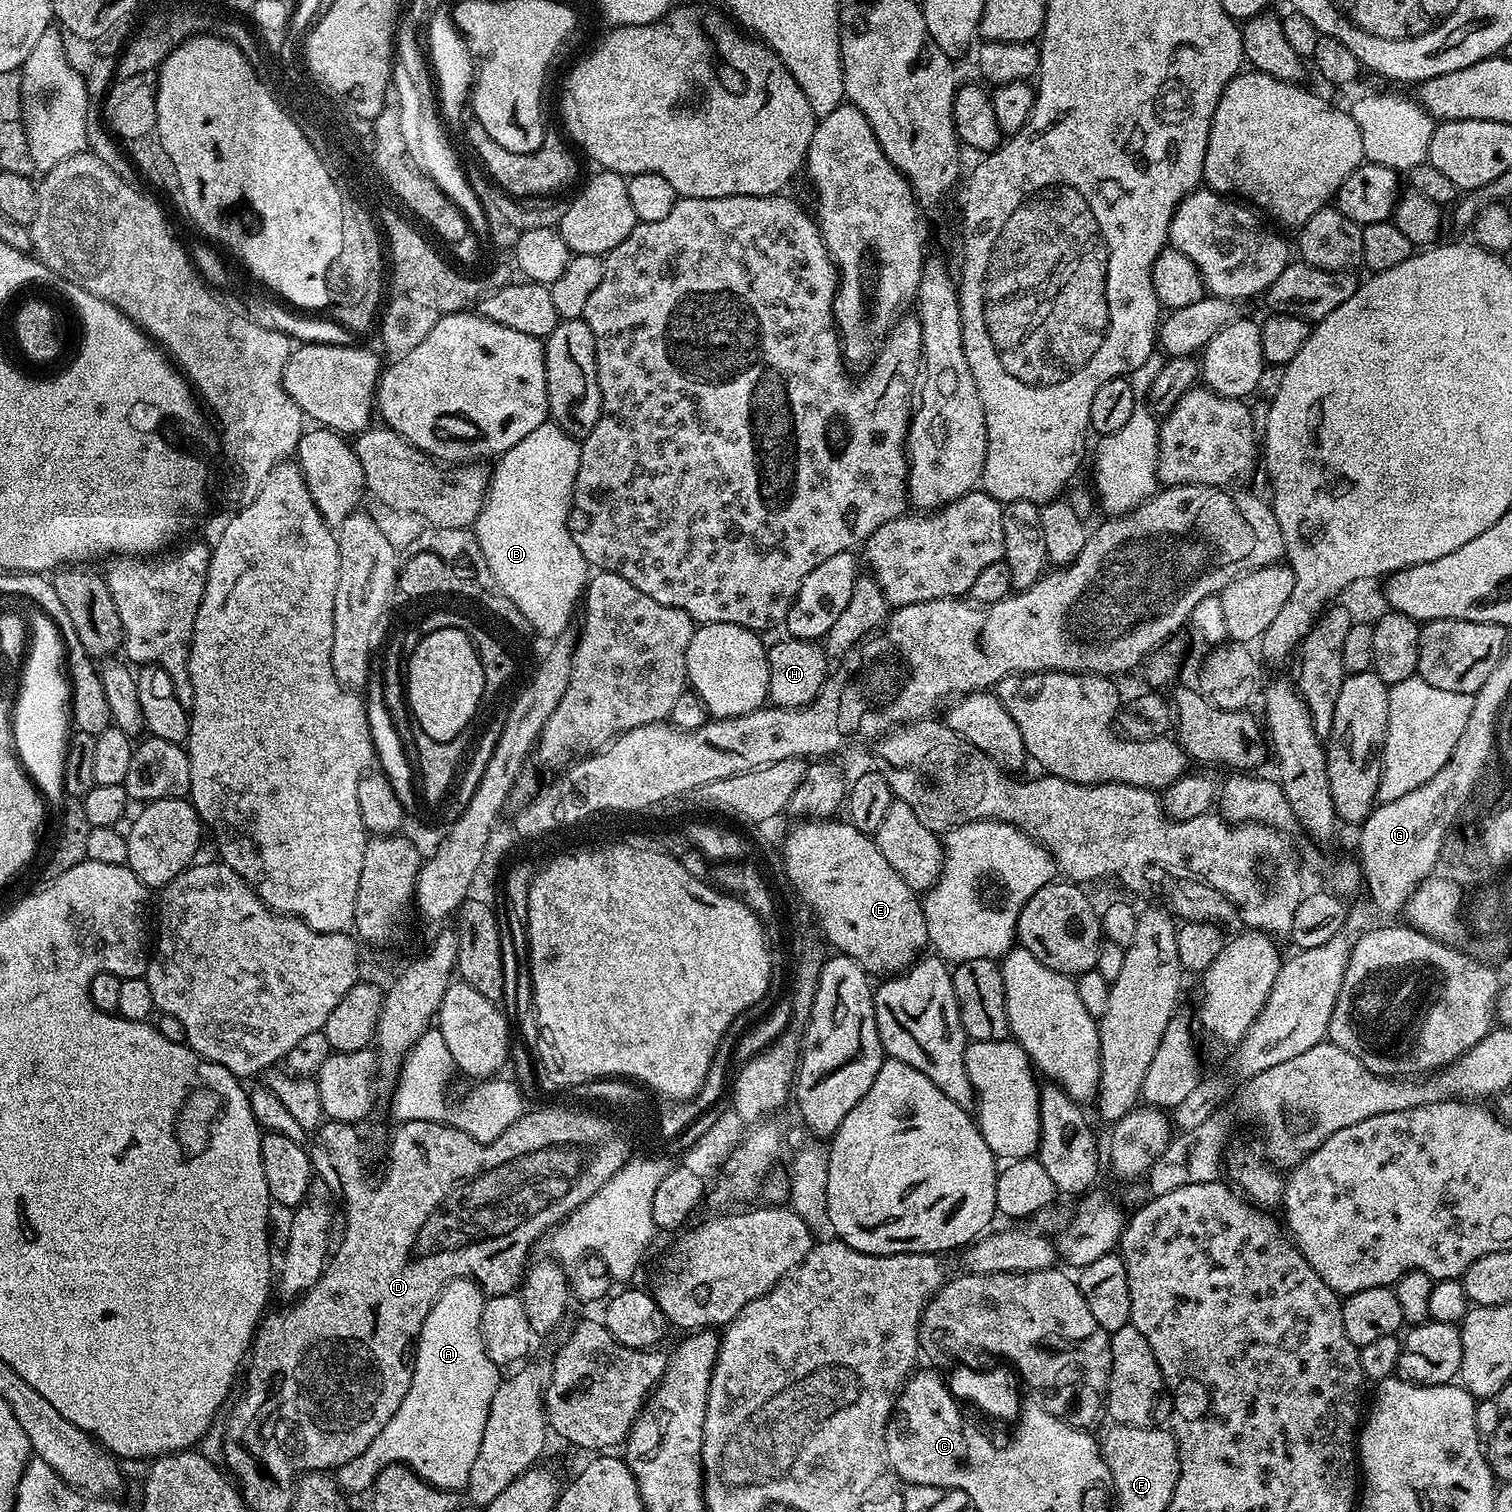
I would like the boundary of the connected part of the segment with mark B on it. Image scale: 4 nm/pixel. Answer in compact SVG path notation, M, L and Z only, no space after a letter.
M545 422L538 430L530 430L518 446L506 450L495 461L488 481L488 494L476 516L474 531L482 546L482 554L490 566L490 574L498 586L526 614L533 632L546 634L552 642L567 631L572 610L577 609L578 601L584 595L584 589L590 579L588 559L574 546L574 538L568 529L568 512L572 509L572 491L578 478L580 444L577 437L566 434L558 425Z

